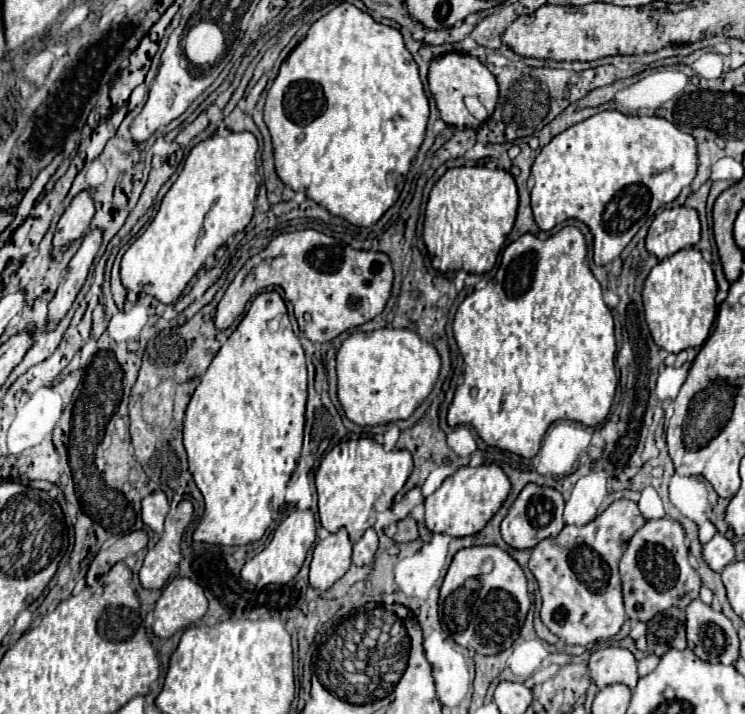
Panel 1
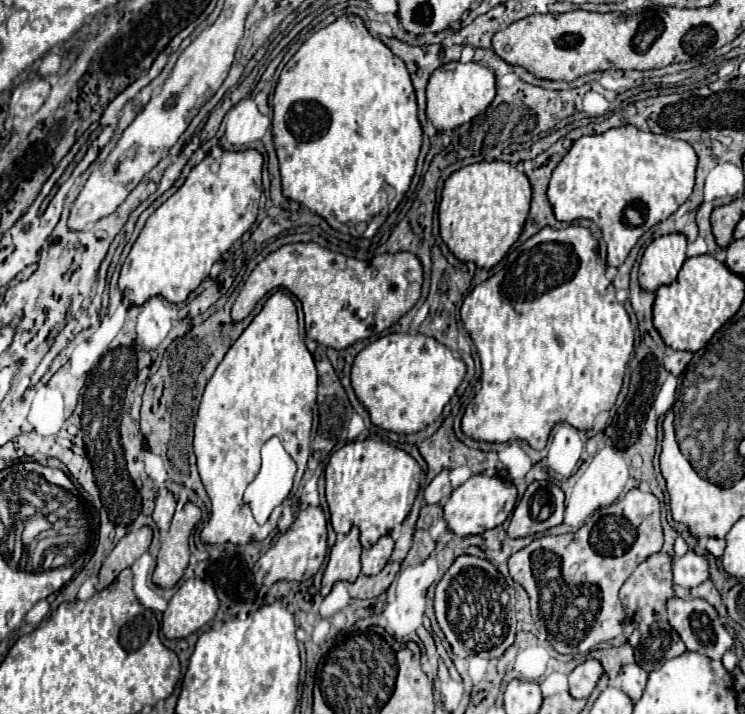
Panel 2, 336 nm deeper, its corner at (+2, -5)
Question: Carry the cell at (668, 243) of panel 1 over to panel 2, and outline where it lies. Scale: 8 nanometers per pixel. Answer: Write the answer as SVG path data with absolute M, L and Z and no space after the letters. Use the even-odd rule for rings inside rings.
M683 233L661 235L645 249L639 265L639 283L647 291L655 291L661 285L669 285L677 279L677 273L687 259L687 237Z

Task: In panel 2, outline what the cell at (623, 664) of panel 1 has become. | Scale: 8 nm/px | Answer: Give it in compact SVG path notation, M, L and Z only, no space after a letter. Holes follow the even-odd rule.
M589 659L581 665L577 665L571 673L569 673L569 691L573 697L589 697L591 691L595 689L597 681L603 675L603 665L599 665L599 661Z

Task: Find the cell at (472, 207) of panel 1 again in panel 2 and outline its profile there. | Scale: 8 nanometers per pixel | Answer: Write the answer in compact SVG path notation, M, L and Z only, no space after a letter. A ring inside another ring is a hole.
M503 161L475 163L455 171L443 185L439 203L439 233L459 261L473 261L481 269L497 265L519 239L529 213L531 185L525 173Z

